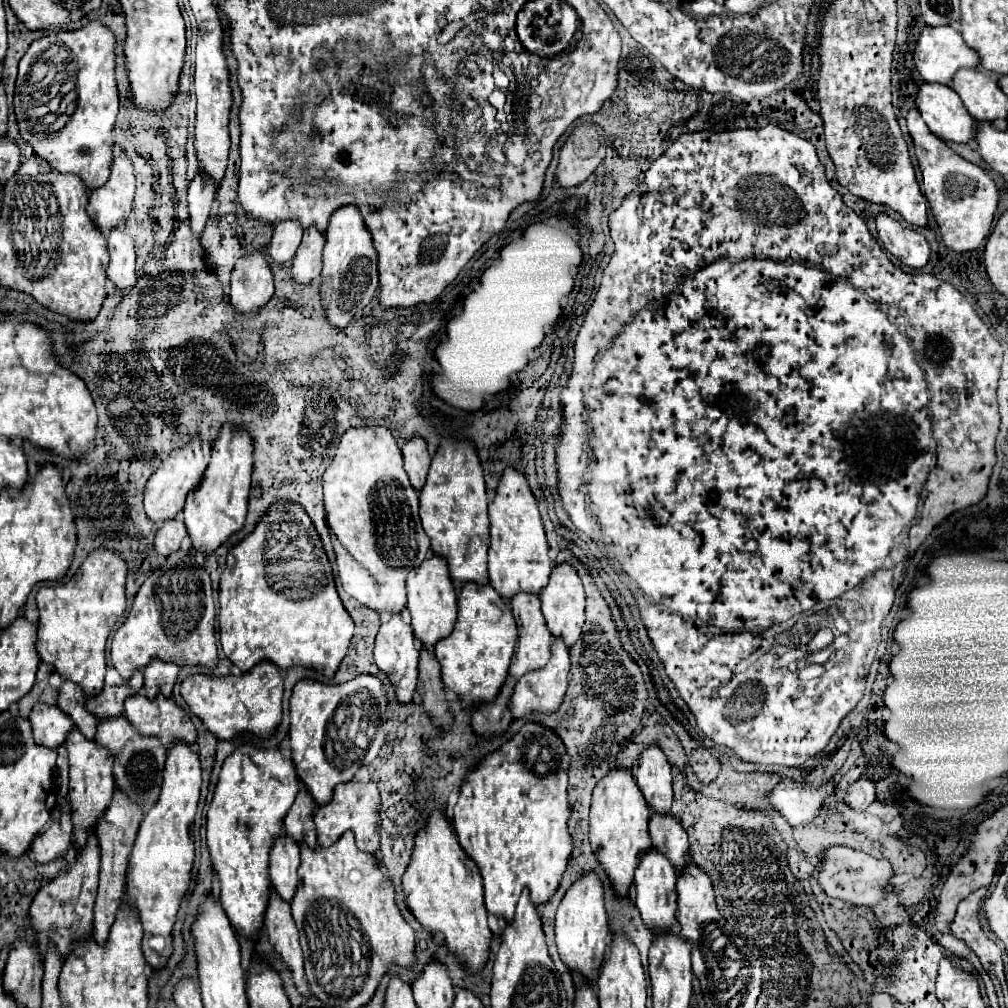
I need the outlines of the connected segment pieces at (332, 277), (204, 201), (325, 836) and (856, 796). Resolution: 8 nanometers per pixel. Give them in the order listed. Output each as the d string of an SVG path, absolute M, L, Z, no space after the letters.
M355 206L339 208L329 222L325 234L325 250L323 250L323 270L321 270L321 302L325 308L327 322L343 330L365 306L373 300L379 288L377 276L377 252L373 248L373 240L369 230L363 224L363 218Z
M195 174L195 180L189 184L189 228L191 232L195 232L197 236L201 236L205 222L209 218L209 210L211 204L217 196L217 188L213 186L213 182L209 178L205 178L205 174Z
M359 782L339 784L335 788L333 800L327 806L321 806L315 812L315 826L317 826L319 846L327 848L333 842L337 842L345 830L353 830L357 848L363 850L363 852L369 852L369 854L373 854L377 858L379 840L381 840L381 836L379 836L379 832L381 832L379 806L381 806L381 798L379 798L379 790L377 790L377 786L373 782L367 782L367 784L359 784Z
M859 778L845 792L845 804L853 810L867 810L871 802L875 802L875 786L869 780Z

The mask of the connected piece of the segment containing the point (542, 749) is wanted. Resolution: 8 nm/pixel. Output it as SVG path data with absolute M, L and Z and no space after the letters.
M525 724L521 732L507 742L499 752L483 758L479 766L465 778L459 800L455 804L453 828L465 854L475 862L483 878L485 908L489 914L501 916L505 922L513 920L519 894L527 888L531 902L543 906L559 890L571 856L571 836L567 832L569 802L567 802L567 770L569 756L561 738L553 730L539 724Z

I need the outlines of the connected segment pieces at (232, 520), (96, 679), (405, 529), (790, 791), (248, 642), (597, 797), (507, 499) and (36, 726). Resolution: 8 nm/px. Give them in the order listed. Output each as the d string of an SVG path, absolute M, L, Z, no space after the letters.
M223 426L219 440L211 450L211 462L205 470L201 484L187 496L183 508L183 522L191 536L191 546L195 552L213 554L231 534L239 532L247 516L247 500L253 470L253 440L245 430L233 430L233 426Z
M95 550L63 588L39 588L37 652L63 678L79 684L87 696L97 696L105 680L105 644L111 628L127 608L127 564L113 552Z
M383 426L349 428L341 436L337 454L323 474L323 490L329 528L349 554L337 556L343 590L379 614L399 614L407 604L405 578L425 560L429 552L429 538L423 532L419 520L417 490L411 486L407 472L403 470L403 456L393 434L389 434L389 430L385 430Z
M781 780L767 796L767 804L777 810L791 826L805 824L821 812L821 800L833 790L833 782L821 788L811 784L799 784L793 780Z
M291 502L273 504L253 534L231 548L219 584L219 636L225 656L241 672L249 672L255 664L269 660L281 670L289 666L305 666L323 672L327 678L335 676L351 644L353 620L335 590L331 564L321 538L301 506Z
M613 770L595 786L589 814L589 842L611 880L613 892L619 896L629 894L633 886L633 870L637 868L637 862L641 862L643 854L647 854L651 848L651 838L647 832L649 818L651 810L645 798L641 798L641 790L637 788L637 782L629 770Z
M507 468L495 500L489 504L491 520L491 546L489 546L489 584L501 594L501 598L511 600L519 592L539 594L553 570L549 558L549 546L543 532L543 522L537 510L537 502L529 490L529 484L523 474L513 468Z
M35 704L31 716L29 716L31 728L35 742L47 748L59 748L69 730L73 728L73 720L65 716L57 706L47 706L47 704Z

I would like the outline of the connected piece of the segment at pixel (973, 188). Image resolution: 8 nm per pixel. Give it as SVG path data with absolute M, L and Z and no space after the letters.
M909 110L907 114L907 130L913 138L915 156L919 168L923 172L921 190L931 206L931 212L941 228L943 244L955 252L967 252L979 248L983 238L989 234L995 210L999 204L999 192L993 178L977 164L967 162L959 154L955 154L943 140L939 140L923 122L919 110Z

